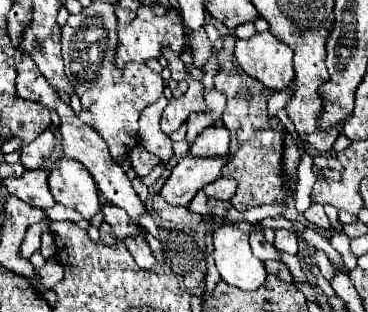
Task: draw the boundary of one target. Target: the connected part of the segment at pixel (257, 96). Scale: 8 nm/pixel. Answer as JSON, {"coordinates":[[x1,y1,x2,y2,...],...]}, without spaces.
{"coordinates":[[223,48,223,94,227,96,227,106,223,112,223,124,231,132,229,162,223,168,223,176,237,180,237,192,231,204,245,212,261,204,283,202,287,206,295,204,295,192,287,186,283,174,283,148,285,148,285,128,271,126,267,116,267,96,263,94,265,84,249,78,233,56,233,50]]}

